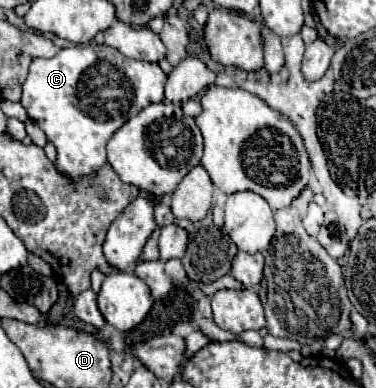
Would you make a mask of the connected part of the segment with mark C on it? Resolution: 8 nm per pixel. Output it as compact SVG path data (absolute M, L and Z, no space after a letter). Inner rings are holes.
M81 44L63 48L53 58L35 58L23 84L21 104L55 144L57 172L81 180L107 164L105 146L131 116L163 100L165 82L167 76L159 64L129 60L107 44Z

